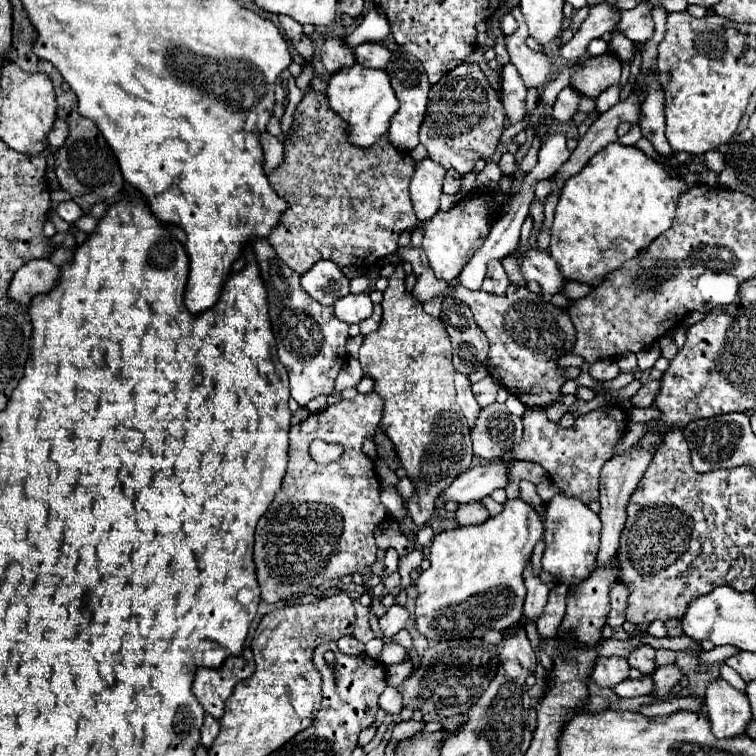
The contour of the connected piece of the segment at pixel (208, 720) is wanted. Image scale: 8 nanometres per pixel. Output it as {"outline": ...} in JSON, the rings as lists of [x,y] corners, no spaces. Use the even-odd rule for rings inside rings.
{"outline":[[[206,715],[204,717],[204,725],[202,725],[202,733],[200,733],[200,743],[204,747],[210,747],[210,743],[216,739],[218,731],[220,731],[218,719],[212,719],[212,715]]]}

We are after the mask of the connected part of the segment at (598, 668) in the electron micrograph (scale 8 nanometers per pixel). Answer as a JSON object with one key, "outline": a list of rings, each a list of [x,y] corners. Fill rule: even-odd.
{"outline":[[[598,657],[590,673],[590,679],[598,687],[614,687],[628,677],[628,671],[630,667],[624,657]]]}

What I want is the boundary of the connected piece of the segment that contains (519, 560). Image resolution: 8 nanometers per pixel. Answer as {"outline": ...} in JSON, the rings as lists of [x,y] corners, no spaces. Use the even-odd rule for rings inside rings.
{"outline":[[[508,499],[502,511],[480,525],[456,527],[442,531],[432,539],[430,545],[430,569],[422,571],[416,587],[416,625],[418,631],[432,641],[440,639],[462,639],[462,637],[484,637],[486,631],[504,631],[522,619],[522,605],[526,597],[524,569],[530,561],[534,545],[544,539],[544,517],[524,499]]]}

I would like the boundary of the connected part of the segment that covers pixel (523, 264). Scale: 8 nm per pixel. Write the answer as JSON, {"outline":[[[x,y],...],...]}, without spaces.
{"outline":[[[528,247],[526,251],[516,251],[520,261],[520,271],[526,281],[540,283],[542,291],[546,295],[554,295],[564,285],[564,277],[558,273],[558,265],[552,261],[552,257],[536,247]]]}

